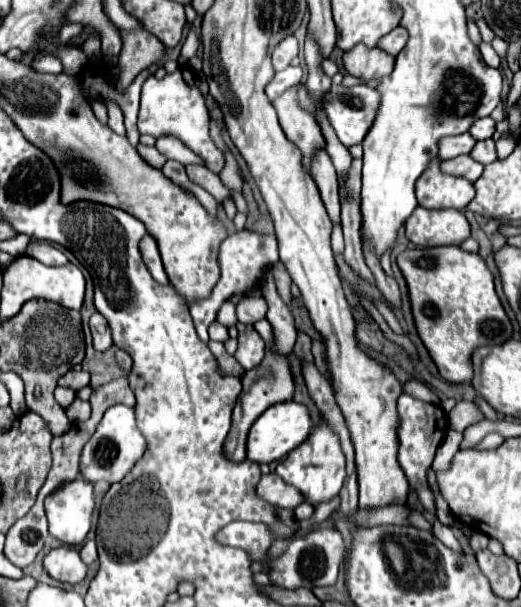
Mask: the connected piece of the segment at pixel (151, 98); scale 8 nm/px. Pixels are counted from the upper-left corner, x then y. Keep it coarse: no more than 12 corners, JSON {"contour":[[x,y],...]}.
{"contour":[[196,76],[142,86],[138,130],[172,134],[220,172],[222,152]]}

